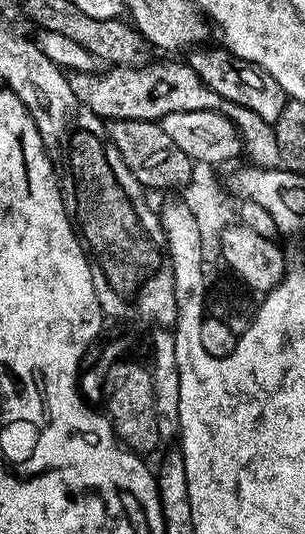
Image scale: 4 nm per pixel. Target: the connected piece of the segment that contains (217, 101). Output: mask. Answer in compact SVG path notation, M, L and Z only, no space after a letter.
M158 59L149 65L140 66L138 69L110 67L105 71L96 73L71 72L69 74L69 79L72 91L76 91L76 99L80 99L80 103L84 103L84 107L88 107L90 110L92 110L92 112L95 113L97 117L101 117L107 122L119 121L120 119L144 119L145 121L161 122L162 118L167 117L169 113L187 113L188 111L214 111L227 117L228 120L230 120L230 122L238 128L238 134L242 137L242 148L244 150L245 156L247 158L250 156L251 162L249 161L249 164L251 166L257 167L259 170L261 170L260 168L270 169L273 167L273 165L276 167L282 165L280 147L277 145L277 135L273 124L271 124L271 122L265 121L264 119L260 119L260 115L256 115L256 111L248 111L248 107L240 107L240 103L232 103L232 99L224 99L224 95L216 95L216 91L212 91L212 87L208 87L204 83L204 79L200 79L200 75L196 75L196 71L192 71L192 67L185 60L159 61Z

